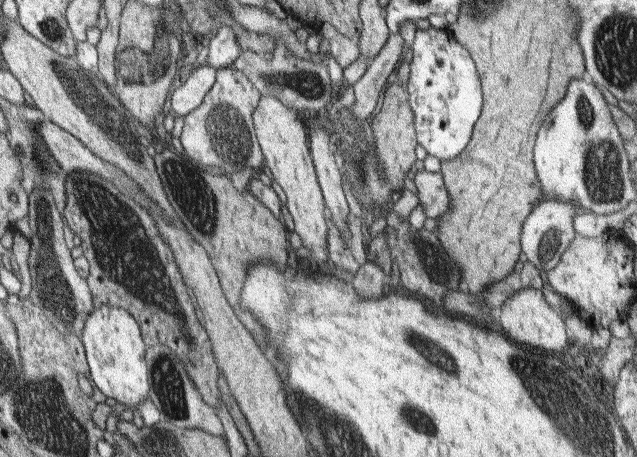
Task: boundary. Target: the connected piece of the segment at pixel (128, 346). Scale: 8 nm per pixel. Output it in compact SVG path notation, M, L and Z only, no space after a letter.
M109 305L94 307L86 319L85 331L81 337L83 337L93 384L107 397L111 397L131 409L133 412L132 422L138 428L142 428L144 421L136 405L140 405L146 397L150 397L150 379L144 360L147 345L137 320L133 319L125 309L117 309L117 307L109 307Z

